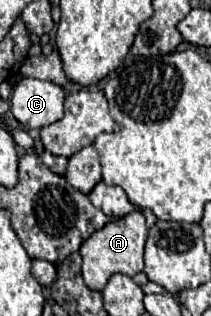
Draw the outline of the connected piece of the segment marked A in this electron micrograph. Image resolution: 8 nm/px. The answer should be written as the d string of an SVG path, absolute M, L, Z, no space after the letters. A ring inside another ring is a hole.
M139 211L125 215L115 223L107 223L103 229L95 231L79 249L83 257L83 279L89 289L103 291L109 277L115 273L123 273L133 277L135 273L143 271L143 245L147 239L145 217Z

